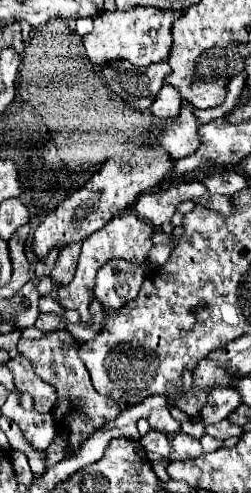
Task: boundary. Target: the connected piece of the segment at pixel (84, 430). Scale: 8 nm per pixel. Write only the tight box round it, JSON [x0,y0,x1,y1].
[18,331,120,455]

